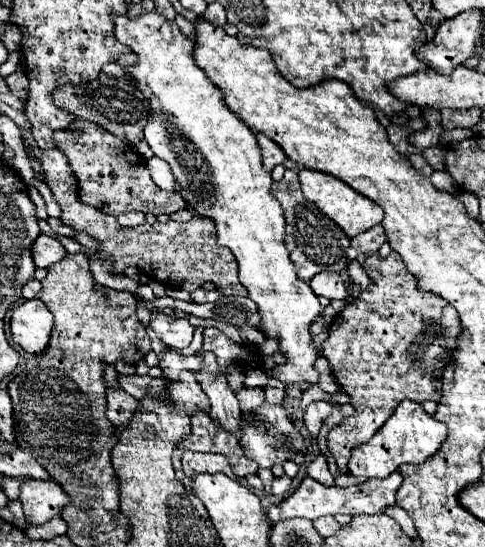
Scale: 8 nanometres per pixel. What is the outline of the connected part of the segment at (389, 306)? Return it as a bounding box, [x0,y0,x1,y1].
[322,251,460,473]

